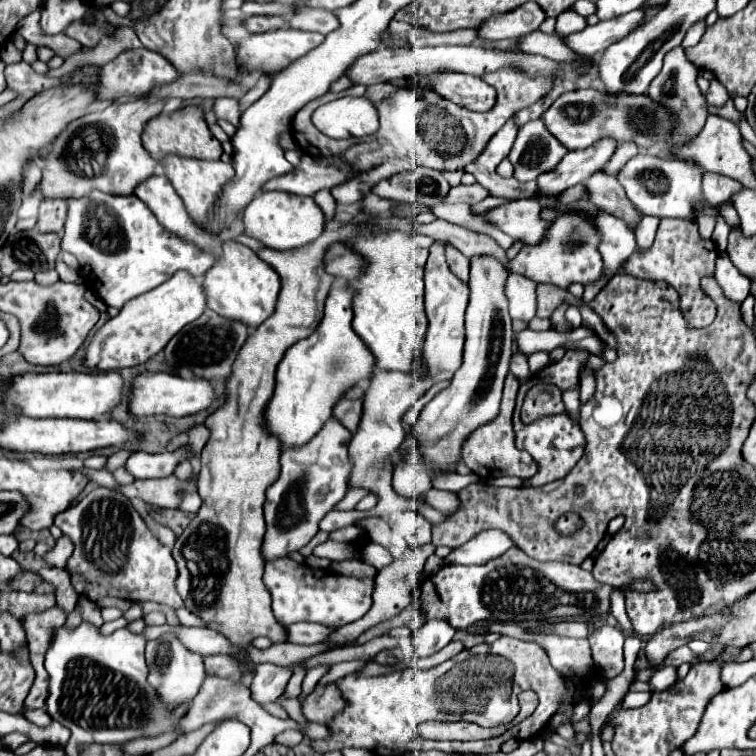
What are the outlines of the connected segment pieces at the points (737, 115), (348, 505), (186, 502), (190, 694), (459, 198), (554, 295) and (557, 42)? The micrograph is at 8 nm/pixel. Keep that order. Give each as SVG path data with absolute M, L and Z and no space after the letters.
M729 99L725 103L725 105L720 108L716 108L715 106L708 105L708 112L711 114L716 114L725 117L736 124L739 124L741 117L744 116L744 113L741 113L736 110L732 99Z
M349 489L345 497L335 506L340 511L349 511L355 508L356 504L368 493L365 489Z
M183 493L183 500L179 505L179 509L181 511L185 511L187 513L197 513L202 505L202 499L199 494L196 493Z
M165 633L157 641L147 643L147 665L149 665L149 683L157 689L159 699L169 707L179 707L181 703L191 703L199 693L199 687L205 679L201 655L189 651L173 633Z
M473 183L473 185L457 185L457 187L451 187L451 191L447 193L447 203L467 203L467 205L473 205L473 203L479 203L483 201L485 197L489 197L489 191L485 191L485 187L481 187L479 183Z
M551 285L537 287L537 317L550 319L555 309L563 303L581 307L583 299L577 299L569 291L563 291L563 289L557 289Z
M533 31L525 35L525 39L521 39L519 43L519 49L531 55L545 55L547 59L577 59L577 53L569 51L569 47L565 47L559 37L547 35L543 31Z

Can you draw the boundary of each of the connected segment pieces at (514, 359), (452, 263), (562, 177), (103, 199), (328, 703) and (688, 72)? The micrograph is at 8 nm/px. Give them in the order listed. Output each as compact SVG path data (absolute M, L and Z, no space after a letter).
M519 349L513 351L513 355L511 355L509 373L517 375L521 384L525 383L531 377L527 355L523 355Z
M447 245L447 251L445 251L445 255L447 255L447 263L449 263L449 267L451 267L451 271L463 281L463 283L467 283L469 281L469 259L465 257L465 255L461 255L453 245Z
M605 137L605 139L599 139L597 143L593 143L593 147L587 147L583 151L569 151L561 159L561 163L557 163L557 167L553 171L539 175L537 181L539 181L541 191L559 193L577 183L585 183L585 179L589 179L589 175L593 175L595 171L601 171L607 165L607 161L615 153L617 145L619 143L615 139Z
M91 191L81 199L67 199L67 221L63 227L61 249L75 255L83 265L81 275L85 277L87 287L91 287L107 307L117 309L121 309L131 297L147 293L165 283L177 271L189 271L193 277L201 277L215 263L209 251L201 251L201 247L195 243L189 243L187 239L181 239L179 235L173 235L169 229L161 227L157 217L137 195L109 195L103 191Z
M335 683L317 685L301 701L301 711L303 711L305 719L321 723L321 725L327 725L331 721L331 717L335 717L337 711L341 711L341 707L345 707L345 701Z
M675 47L671 49L667 55L665 55L665 63L663 63L663 69L661 73L653 79L653 83L649 85L649 91L647 95L657 101L659 105L667 107L673 111L677 123L673 125L673 135L669 135L669 143L667 143L667 151L673 151L675 147L681 147L681 145L687 145L693 137L697 137L701 133L701 127L705 125L705 119L707 119L707 101L705 101L705 95L699 91L695 79L697 79L697 73L699 69L685 57L685 51L683 47Z

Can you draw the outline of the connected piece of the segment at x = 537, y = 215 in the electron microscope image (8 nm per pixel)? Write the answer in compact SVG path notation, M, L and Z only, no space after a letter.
M515 199L485 213L485 219L497 223L503 233L513 237L515 241L521 241L523 245L541 243L541 239L545 239L549 223L553 223L541 217L541 209L535 199Z

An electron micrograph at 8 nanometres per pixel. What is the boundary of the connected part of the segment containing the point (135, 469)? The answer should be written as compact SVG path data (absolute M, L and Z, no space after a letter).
M181 447L177 451L165 451L165 453L137 451L129 457L125 467L129 469L129 473L135 479L155 479L155 477L173 475L175 467L181 461L191 459L191 457L193 457L193 453L189 451L189 447Z

